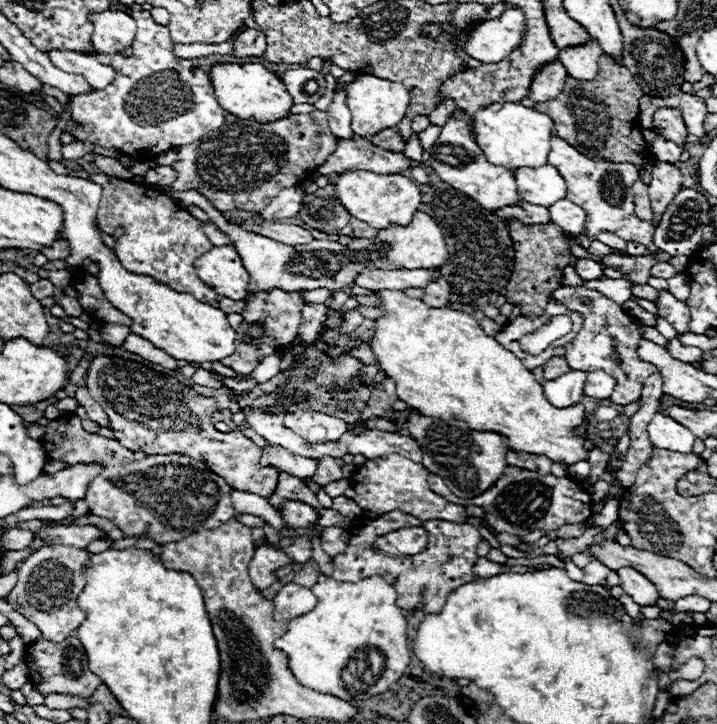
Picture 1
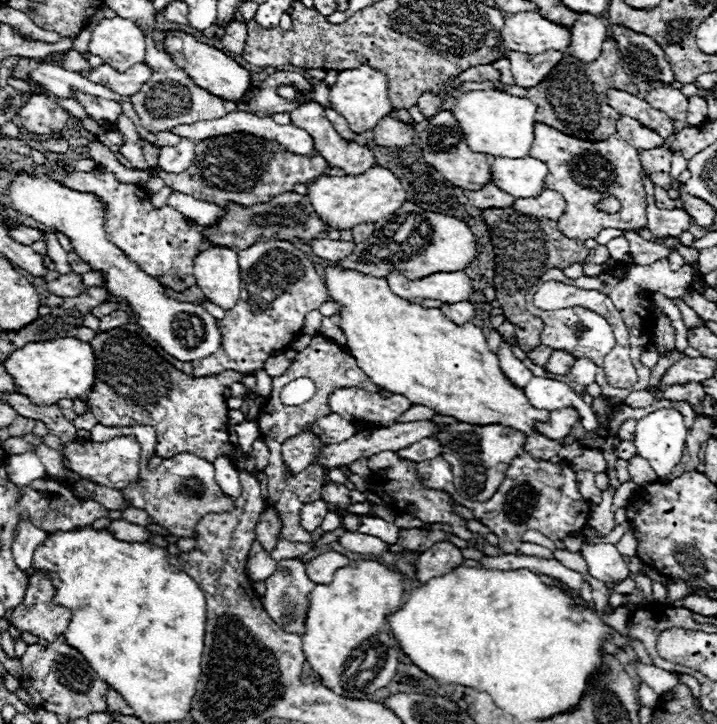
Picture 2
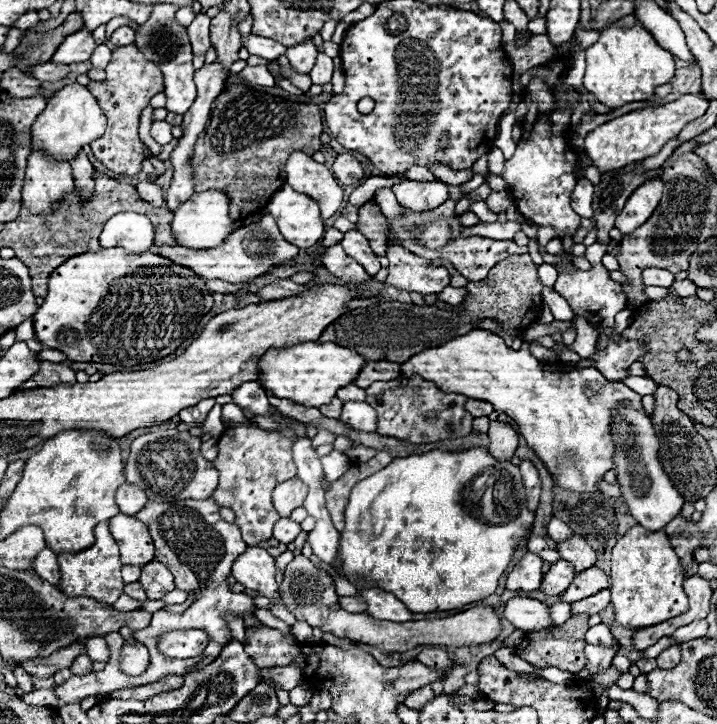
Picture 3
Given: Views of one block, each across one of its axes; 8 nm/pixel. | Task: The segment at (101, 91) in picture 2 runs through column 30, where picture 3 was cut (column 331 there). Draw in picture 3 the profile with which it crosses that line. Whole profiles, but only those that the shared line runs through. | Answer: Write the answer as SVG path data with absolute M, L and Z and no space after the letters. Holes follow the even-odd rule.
M318 54L318 60L310 72L312 84L328 84L332 80L332 70L334 70L332 58L326 54Z

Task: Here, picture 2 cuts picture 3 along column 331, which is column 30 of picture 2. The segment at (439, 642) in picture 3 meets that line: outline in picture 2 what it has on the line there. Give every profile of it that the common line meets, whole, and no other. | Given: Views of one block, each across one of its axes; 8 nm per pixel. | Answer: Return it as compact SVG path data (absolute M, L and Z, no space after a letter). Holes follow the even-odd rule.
M34 572L28 576L28 586L22 604L18 604L10 614L12 624L20 632L30 632L34 636L40 636L48 642L54 642L58 636L62 636L68 630L68 624L72 620L72 610L64 608L60 604L54 604L54 586L52 578L46 572Z

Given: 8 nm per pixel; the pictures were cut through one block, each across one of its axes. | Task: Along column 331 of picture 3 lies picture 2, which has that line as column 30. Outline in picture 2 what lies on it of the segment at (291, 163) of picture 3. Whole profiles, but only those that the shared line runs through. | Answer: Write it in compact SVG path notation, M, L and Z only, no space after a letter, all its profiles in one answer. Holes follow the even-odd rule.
M16 170L10 182L10 200L12 208L20 214L34 218L42 226L54 228L54 232L66 234L74 252L86 264L90 264L94 272L104 274L106 290L128 304L138 328L148 338L152 338L166 354L174 356L180 362L194 362L214 354L220 348L222 332L216 320L200 304L188 304L166 296L166 290L158 278L148 276L138 264L126 258L122 250L118 250L112 242L106 240L104 220L108 206L98 196L66 188L64 184L52 180L46 174Z

